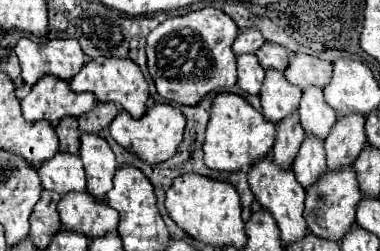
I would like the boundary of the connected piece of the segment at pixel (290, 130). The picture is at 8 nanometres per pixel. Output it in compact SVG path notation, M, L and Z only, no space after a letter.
M292 112L284 120L280 120L280 124L276 124L276 142L272 146L274 162L282 168L290 168L302 138L304 138L304 128L300 124L298 112Z

